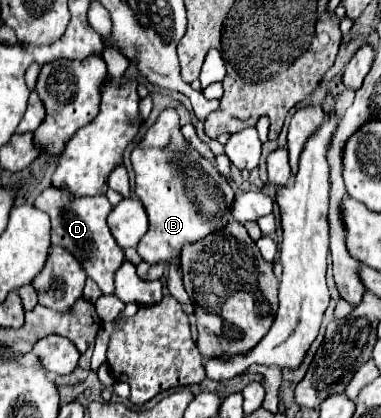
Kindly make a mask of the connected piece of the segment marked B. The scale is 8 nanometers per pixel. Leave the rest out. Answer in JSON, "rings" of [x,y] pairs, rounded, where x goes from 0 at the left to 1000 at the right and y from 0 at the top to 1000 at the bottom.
{"rings":[[[436,261],[346,361],[357,419],[352,467],[378,486],[394,529],[388,557],[362,581],[362,605],[394,634],[436,629],[467,644],[478,591],[541,572],[609,529],[614,486],[609,443],[572,414],[556,385],[535,380],[488,342],[472,309],[467,270]]]}

